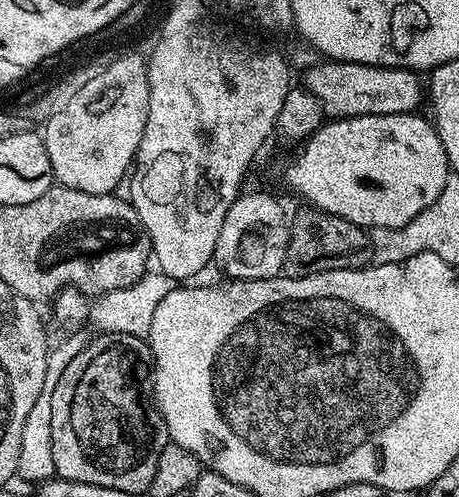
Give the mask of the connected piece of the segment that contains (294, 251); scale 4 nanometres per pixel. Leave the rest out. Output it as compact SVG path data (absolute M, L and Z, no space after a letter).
M304 207L304 212L299 212L290 217L290 232L288 234L288 250L285 272L288 276L308 276L329 270L345 270L346 268L365 268L372 263L373 249L368 229L359 228L340 216L323 212L320 208Z

